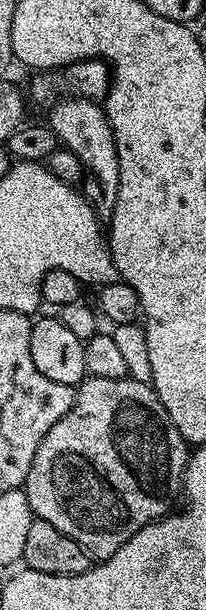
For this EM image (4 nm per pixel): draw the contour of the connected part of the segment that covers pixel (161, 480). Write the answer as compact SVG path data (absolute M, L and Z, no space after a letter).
M88 376L81 380L76 388L76 397L70 406L70 410L58 422L54 422L54 426L50 426L46 438L42 438L42 442L38 446L38 454L34 454L34 462L30 466L30 474L24 479L23 490L28 495L33 517L50 522L50 526L58 526L58 530L62 530L62 534L74 538L74 542L81 544L88 551L89 556L97 561L108 559L135 532L142 530L148 524L153 524L161 516L169 515L170 509L173 507L171 504L175 502L176 496L178 500L181 495L184 467L188 465L190 455L189 445L182 438L182 434L178 434L174 422L170 422L170 414L166 414L166 410L162 406L155 388L152 387L151 383L144 381L143 384L140 380L132 379L128 376L115 376L114 378Z

